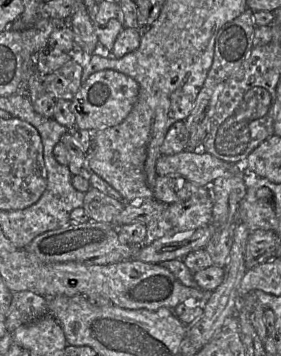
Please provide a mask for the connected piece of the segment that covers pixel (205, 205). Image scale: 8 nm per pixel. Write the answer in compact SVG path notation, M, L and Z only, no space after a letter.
M213 194L206 202L191 198L166 206L163 213L146 224L145 243L151 243L165 236L172 236L208 225L212 218Z

